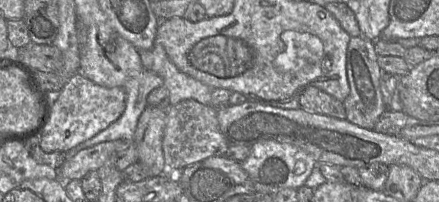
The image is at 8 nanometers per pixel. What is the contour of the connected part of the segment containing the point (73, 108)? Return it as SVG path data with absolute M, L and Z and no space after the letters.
M80 71L73 75L53 97L53 106L49 110L47 123L40 135L40 146L45 152L67 152L92 138L115 122L122 115L126 105L123 87L100 86Z

